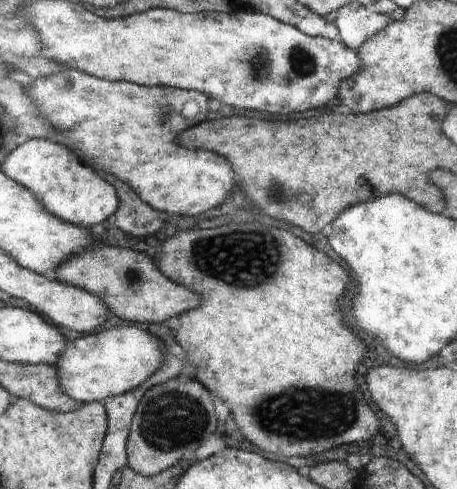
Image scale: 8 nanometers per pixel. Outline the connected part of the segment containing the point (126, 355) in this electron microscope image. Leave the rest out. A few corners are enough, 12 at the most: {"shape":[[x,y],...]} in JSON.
{"shape":[[128,325],[74,339],[56,365],[79,402],[140,388],[169,344]]}

